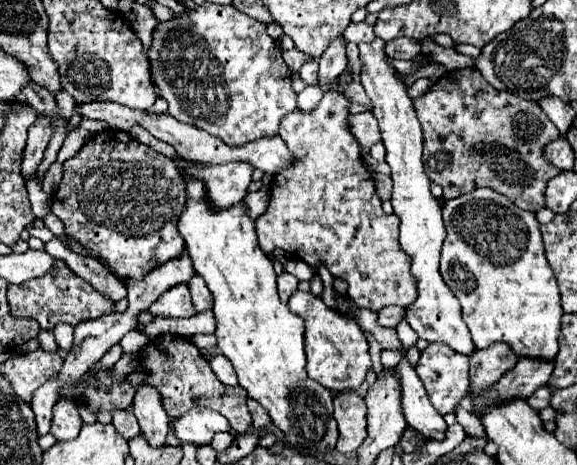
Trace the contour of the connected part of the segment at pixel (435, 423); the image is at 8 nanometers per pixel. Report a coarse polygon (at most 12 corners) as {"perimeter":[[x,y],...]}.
{"perimeter":[[403,359],[403,415],[425,439],[445,439],[447,423],[431,407],[415,369]]}

